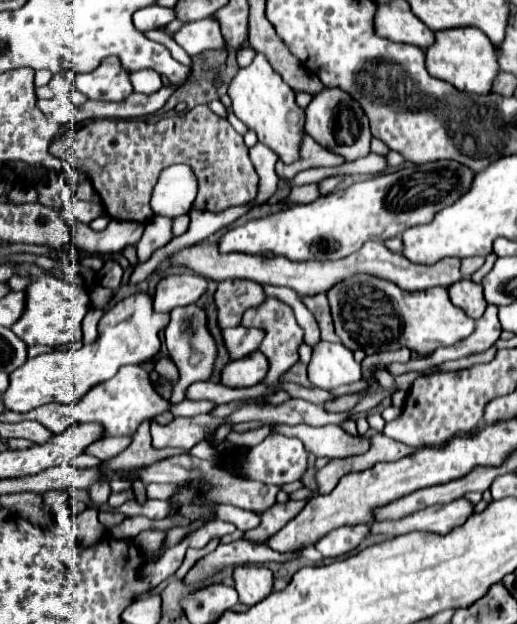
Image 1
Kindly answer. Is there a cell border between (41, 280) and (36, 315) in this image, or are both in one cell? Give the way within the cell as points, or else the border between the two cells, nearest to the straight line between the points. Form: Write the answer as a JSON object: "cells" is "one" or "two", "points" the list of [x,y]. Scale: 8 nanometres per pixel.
{"cells":"one","points":[[45,292],[49,302]]}

